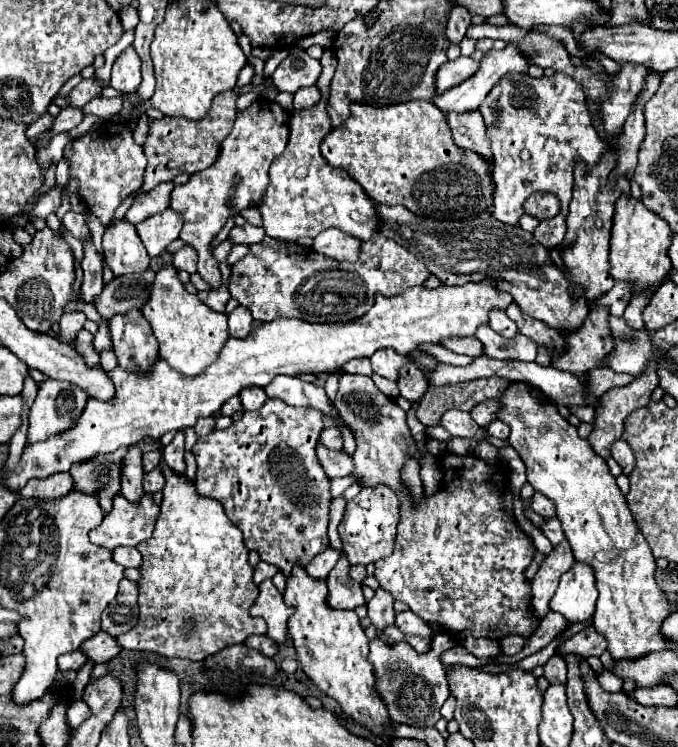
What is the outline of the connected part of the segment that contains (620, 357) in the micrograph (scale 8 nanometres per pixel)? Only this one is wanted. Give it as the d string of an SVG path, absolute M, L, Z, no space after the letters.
M624 320L614 324L612 332L614 332L616 350L606 360L608 368L612 368L614 372L628 372L632 376L640 374L640 370L644 370L644 362L652 358L648 336L644 336L638 330L630 330Z

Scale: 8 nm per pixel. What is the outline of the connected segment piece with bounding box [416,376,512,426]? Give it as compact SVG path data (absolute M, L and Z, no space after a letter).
M498 376L458 382L458 386L430 384L428 392L420 400L416 416L424 426L438 426L446 410L458 408L458 410L470 412L476 404L484 400L500 398L510 384L512 382L508 378L498 378Z

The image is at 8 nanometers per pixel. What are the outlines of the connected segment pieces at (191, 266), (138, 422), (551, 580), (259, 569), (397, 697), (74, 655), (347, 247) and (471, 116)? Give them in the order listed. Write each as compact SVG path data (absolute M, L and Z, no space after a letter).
M184 246L172 254L172 262L176 270L186 270L190 274L196 272L196 252L190 246Z
M494 280L464 286L440 286L428 290L414 286L398 296L376 296L372 310L350 322L336 324L310 324L296 318L278 318L276 322L254 328L246 338L228 338L222 346L218 360L212 362L198 376L184 376L170 368L168 362L158 358L148 370L128 370L116 366L104 370L114 382L114 398L100 402L88 398L86 410L80 418L60 434L50 436L44 442L26 444L20 464L4 478L4 486L12 492L20 492L24 482L32 478L46 478L56 472L68 472L70 466L82 464L98 454L108 454L120 446L138 444L144 438L160 440L170 430L184 430L194 426L198 418L208 418L218 412L220 406L240 394L244 386L266 386L278 374L320 374L340 368L352 358L372 356L380 348L394 348L398 354L418 350L420 344L438 344L442 338L474 336L480 324L488 322L492 308L506 310L512 302L508 292L496 288Z
M562 540L560 546L554 546L546 560L540 564L540 570L532 580L532 606L538 614L544 616L548 612L548 602L556 592L560 576L568 572L572 564L574 558L566 540Z
M260 562L256 568L254 568L254 582L258 584L260 580L266 580L266 578L274 578L274 574L276 574L278 570L276 570L276 566L268 566L268 564L264 564L264 562Z
M382 638L370 640L368 660L374 664L374 672L378 678L378 694L388 706L394 722L428 728L440 720L440 708L450 696L440 656L442 650L434 648L428 654L416 654L416 650L412 650L406 642L396 642L390 646Z
M74 650L74 652L68 652L64 656L58 658L58 670L64 672L64 670L80 670L84 664L86 664L86 654L82 650Z
M328 228L324 232L320 232L314 238L314 246L316 252L320 254L328 254L330 258L336 260L346 260L346 262L356 262L360 258L362 252L362 240L354 238L350 234L344 234L342 230L336 228Z
M478 110L468 114L448 114L448 124L454 134L454 142L460 148L470 148L492 164L490 138L486 136L486 126Z

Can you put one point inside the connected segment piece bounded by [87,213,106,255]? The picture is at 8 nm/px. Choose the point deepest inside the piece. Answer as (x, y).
(97, 229)

